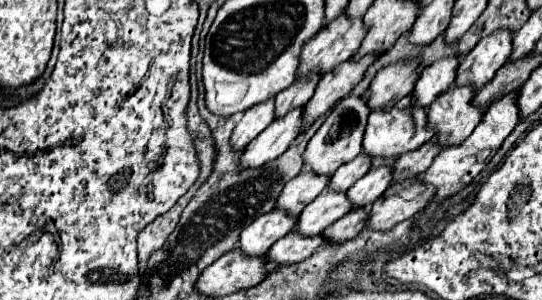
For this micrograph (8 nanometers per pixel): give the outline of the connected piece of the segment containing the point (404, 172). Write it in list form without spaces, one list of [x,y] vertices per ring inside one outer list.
[[[432,138],[426,144],[422,144],[418,150],[406,152],[406,156],[400,156],[394,164],[394,182],[402,182],[410,176],[426,172],[426,168],[430,168],[434,156],[438,156],[440,150],[442,146],[438,144],[436,138]]]

